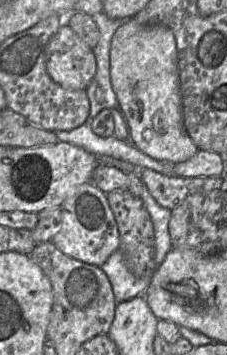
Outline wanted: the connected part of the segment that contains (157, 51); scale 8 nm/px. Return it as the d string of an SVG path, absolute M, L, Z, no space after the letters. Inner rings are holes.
M133 17L123 22L111 40L110 78L118 108L128 126L128 141L131 140L136 148L156 160L172 164L184 162L199 151L183 124L176 40L170 28L163 25L143 25Z

